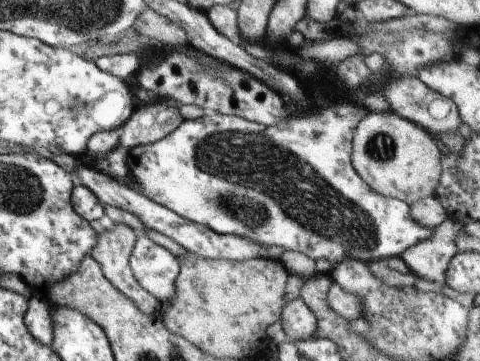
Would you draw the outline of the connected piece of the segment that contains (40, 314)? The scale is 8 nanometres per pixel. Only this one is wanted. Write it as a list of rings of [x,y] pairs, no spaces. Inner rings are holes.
[[[37,294],[30,295],[28,298],[28,311],[24,313],[24,323],[36,339],[42,345],[50,345],[52,341],[52,325],[50,325],[50,309],[53,307],[48,305],[44,299],[40,299]]]

